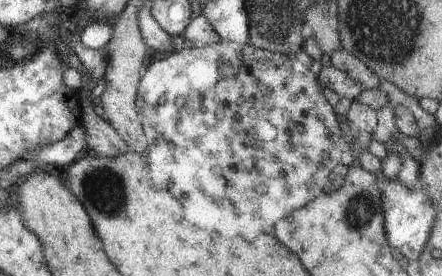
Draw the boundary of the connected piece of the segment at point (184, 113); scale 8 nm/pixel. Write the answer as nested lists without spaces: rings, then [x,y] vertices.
[[[220,41],[205,46],[195,45],[181,51],[175,50],[167,56],[164,55],[164,59],[160,59],[160,61],[151,60],[142,79],[138,82],[136,109],[148,143],[145,159],[152,181],[160,189],[170,191],[184,205],[186,217],[192,225],[196,225],[204,231],[216,231],[226,239],[236,237],[236,235],[240,235],[244,239],[256,239],[256,235],[260,235],[264,229],[272,227],[278,219],[290,215],[292,211],[304,207],[310,200],[316,199],[318,195],[322,194],[328,181],[328,175],[342,161],[344,151],[350,149],[350,144],[342,135],[342,127],[336,118],[334,108],[324,97],[323,88],[317,75],[310,71],[304,61],[258,49],[253,45],[248,45],[248,42],[241,44]]]

